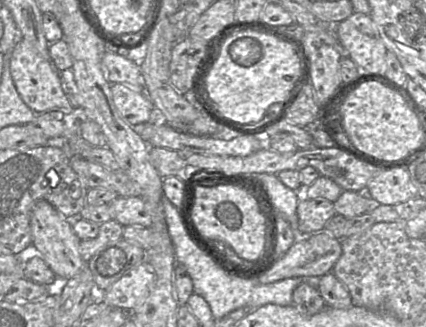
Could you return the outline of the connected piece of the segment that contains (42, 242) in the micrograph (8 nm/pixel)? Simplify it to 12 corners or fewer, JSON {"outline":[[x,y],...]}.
{"outline":[[45,200],[31,213],[31,245],[57,278],[81,273],[81,239]]}

